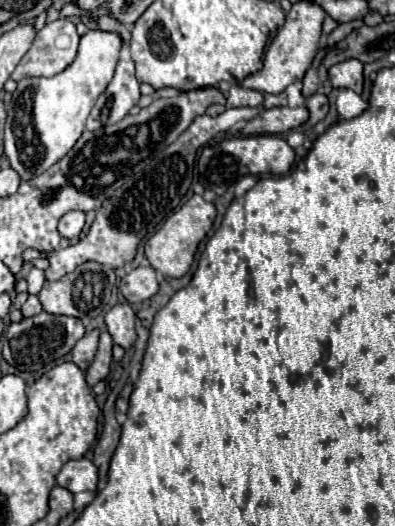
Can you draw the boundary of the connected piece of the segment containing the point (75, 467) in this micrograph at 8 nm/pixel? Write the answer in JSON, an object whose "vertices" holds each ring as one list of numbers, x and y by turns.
{"vertices":[[68,460,56,476,58,484,68,488,72,494,82,490,96,490,98,484,98,468,88,460]]}

